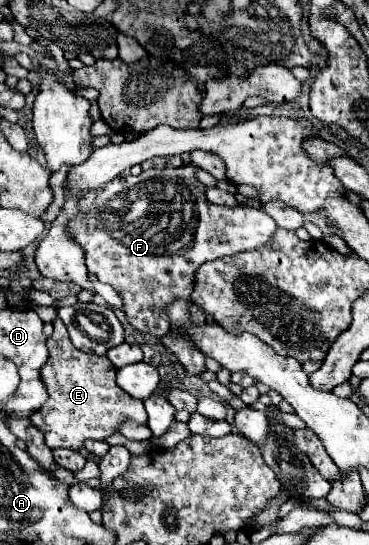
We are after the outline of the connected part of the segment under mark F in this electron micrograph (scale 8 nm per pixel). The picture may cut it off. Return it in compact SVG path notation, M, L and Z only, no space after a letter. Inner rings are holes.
M184 164L180 168L152 168L140 176L118 176L108 182L104 188L82 190L78 198L78 218L72 218L66 224L68 236L82 246L86 256L86 266L90 274L96 274L100 282L110 284L122 298L122 310L130 326L142 334L166 336L170 330L170 320L164 314L166 306L174 298L190 298L194 288L194 270L202 262L238 254L242 250L264 248L270 244L270 238L276 230L274 220L254 208L246 206L216 206L206 198L206 186L194 176L196 166Z

